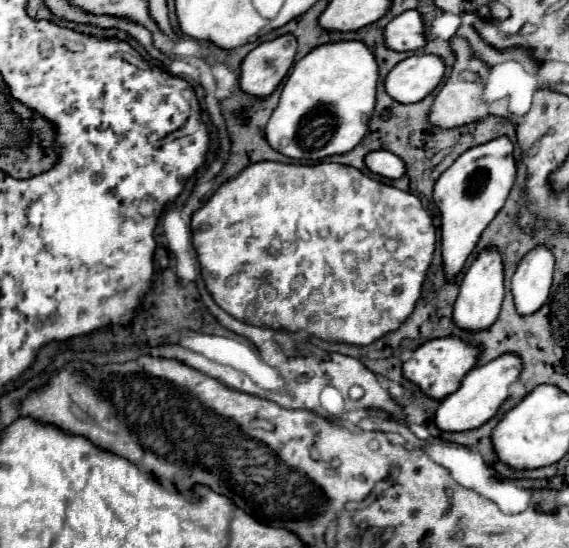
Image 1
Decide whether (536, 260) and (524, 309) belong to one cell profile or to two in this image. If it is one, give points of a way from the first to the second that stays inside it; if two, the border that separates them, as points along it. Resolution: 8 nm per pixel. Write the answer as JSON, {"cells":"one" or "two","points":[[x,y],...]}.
{"cells":"one","points":[[527,285]]}

